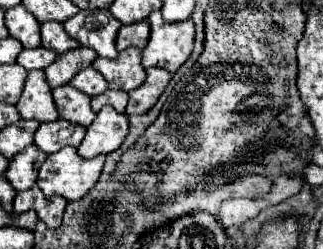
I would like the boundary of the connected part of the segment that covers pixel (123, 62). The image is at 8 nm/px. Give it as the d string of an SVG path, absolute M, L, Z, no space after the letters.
M128 47L118 53L116 59L102 59L98 57L92 67L104 75L110 89L132 91L144 83L146 71L140 65L142 51L136 47Z

